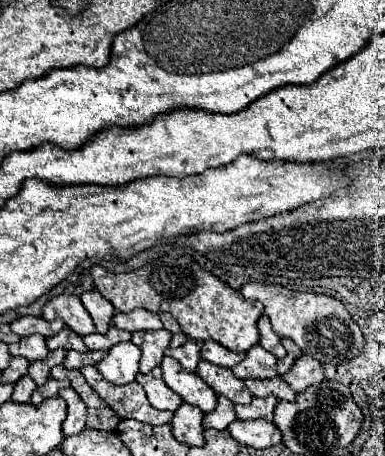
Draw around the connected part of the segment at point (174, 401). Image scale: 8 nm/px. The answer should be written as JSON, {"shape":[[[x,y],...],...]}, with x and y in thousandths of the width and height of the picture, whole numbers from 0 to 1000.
{"shape":[[[361,818],[361,822],[356,822],[356,840],[371,844],[387,884],[392,884],[403,897],[460,901],[465,888],[475,884],[475,875],[434,849],[434,840],[423,836],[423,827],[397,827],[397,818],[382,818],[382,822]]]}

